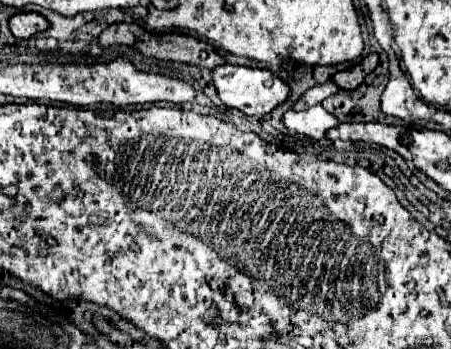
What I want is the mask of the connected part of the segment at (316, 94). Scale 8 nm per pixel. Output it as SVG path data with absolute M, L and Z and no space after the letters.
M327 81L327 83L323 83L323 85L315 85L315 87L311 87L309 91L305 91L305 93L295 101L293 111L303 111L303 109L309 109L309 107L313 107L313 105L319 105L323 99L327 99L327 97L331 97L331 95L335 95L335 93L339 93L339 89L337 89L335 83L331 83L331 81Z

